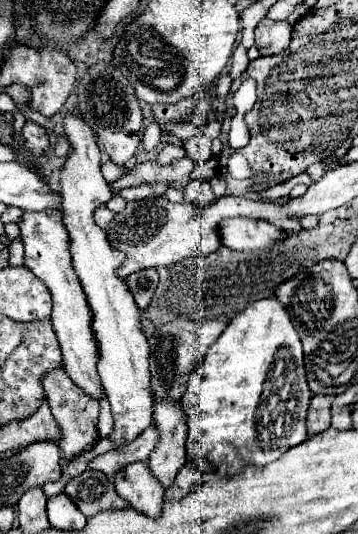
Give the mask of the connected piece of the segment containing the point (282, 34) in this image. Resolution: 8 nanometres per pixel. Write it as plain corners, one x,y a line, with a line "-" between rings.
263,18
255,28
255,46
263,56
275,56
289,48
291,26
287,22
273,22

